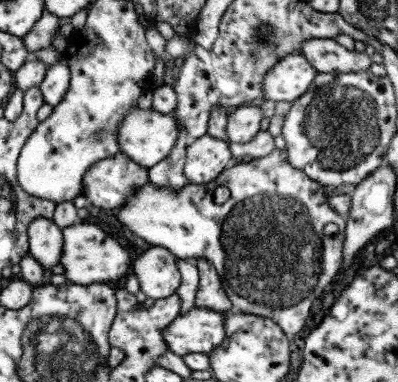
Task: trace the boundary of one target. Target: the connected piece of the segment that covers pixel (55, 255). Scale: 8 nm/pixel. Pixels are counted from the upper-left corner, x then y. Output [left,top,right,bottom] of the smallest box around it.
[27,217,62,275]

